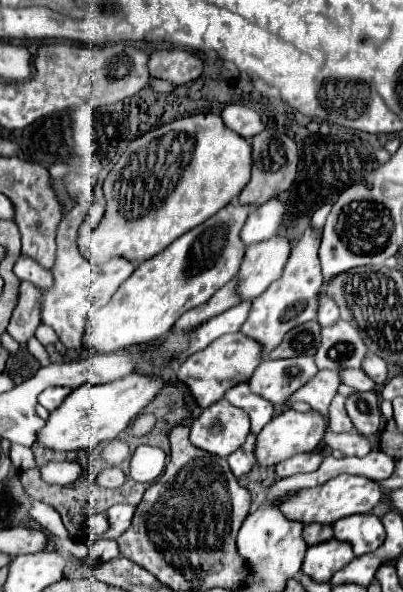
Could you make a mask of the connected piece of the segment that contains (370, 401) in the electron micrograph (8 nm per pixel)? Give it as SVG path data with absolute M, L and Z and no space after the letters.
M354 392L346 398L346 412L360 434L376 434L382 430L382 414L376 392Z

